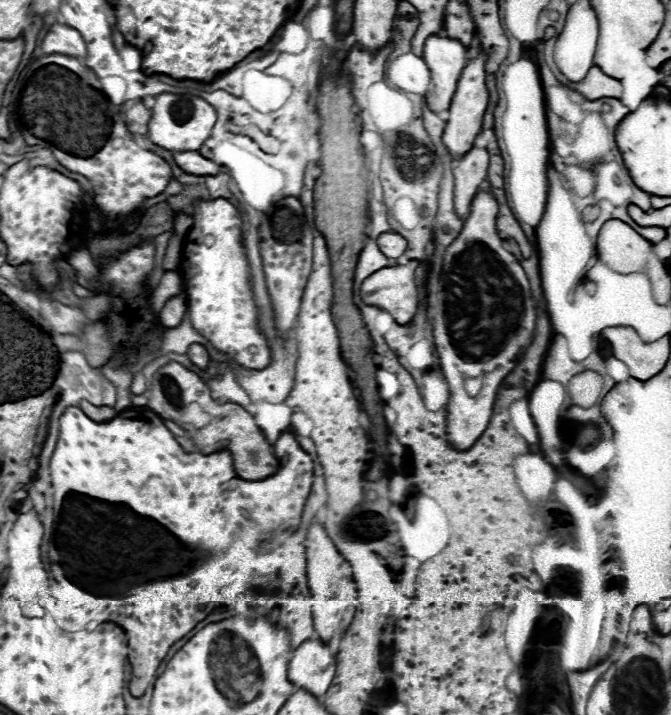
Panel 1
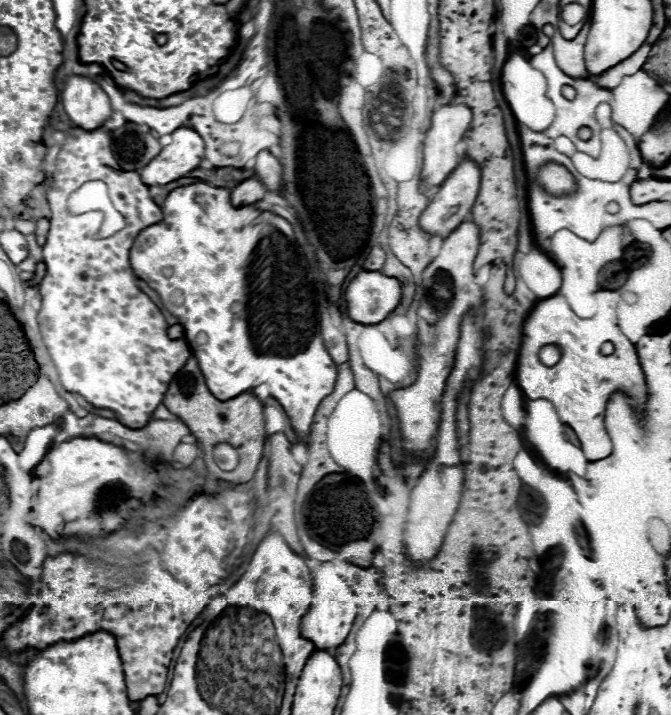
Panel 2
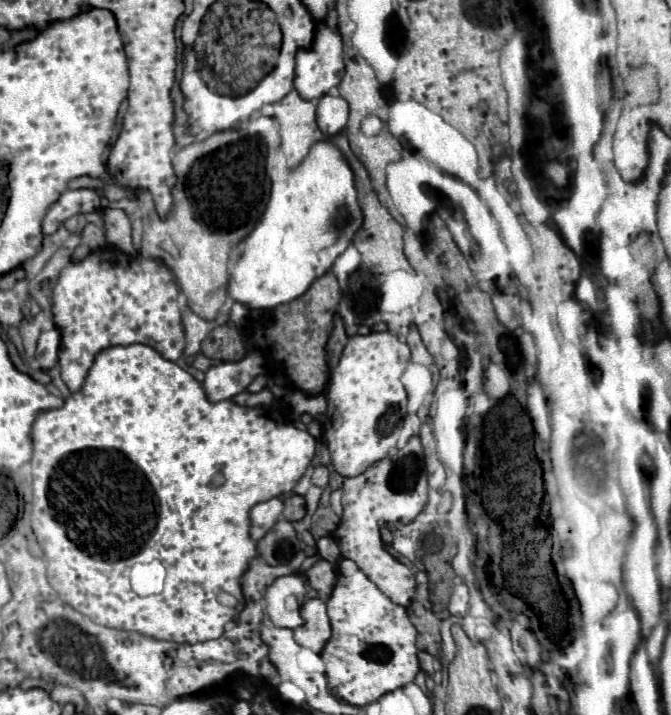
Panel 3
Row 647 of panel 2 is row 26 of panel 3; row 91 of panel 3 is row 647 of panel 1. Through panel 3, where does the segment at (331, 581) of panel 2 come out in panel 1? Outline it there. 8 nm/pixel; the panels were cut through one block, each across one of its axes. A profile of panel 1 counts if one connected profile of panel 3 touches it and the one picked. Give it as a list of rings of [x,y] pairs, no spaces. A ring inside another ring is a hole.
[[[310,638],[292,650],[288,678],[296,688],[306,688],[320,698],[328,690],[334,678],[334,670],[336,658],[330,652],[328,644],[318,638]]]

